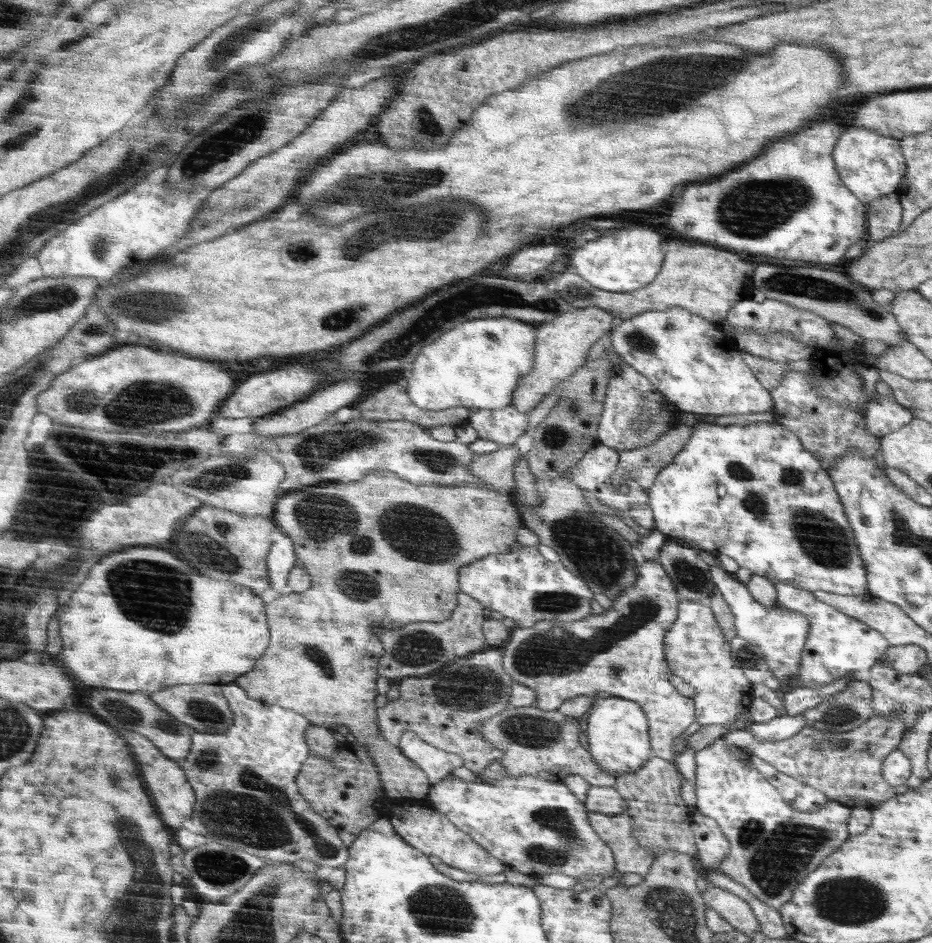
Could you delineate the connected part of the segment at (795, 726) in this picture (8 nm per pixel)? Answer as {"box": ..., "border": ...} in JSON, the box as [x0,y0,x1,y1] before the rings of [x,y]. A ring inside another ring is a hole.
{"box":[747,714,806,742],"border":[[[802,714],[776,716],[764,723],[751,722],[747,729],[758,738],[760,742],[774,742],[786,740],[797,735],[806,726],[806,718]]]}

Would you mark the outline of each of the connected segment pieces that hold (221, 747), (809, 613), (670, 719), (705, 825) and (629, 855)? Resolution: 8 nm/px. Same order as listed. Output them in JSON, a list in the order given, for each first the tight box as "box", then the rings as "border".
[{"box":[182,682,350,866],"border":[[[238,682],[225,685],[225,694],[236,713],[236,724],[228,732],[218,734],[197,731],[193,736],[192,752],[182,762],[188,780],[198,794],[196,811],[185,824],[187,829],[244,850],[267,862],[310,860],[317,866],[344,866],[350,858],[350,852],[345,842],[340,842],[340,833],[321,813],[314,811],[310,801],[298,791],[296,778],[310,754],[309,743],[305,738],[305,733],[311,727],[308,718],[294,709],[254,700]]]},{"box":[774,582,889,687],"border":[[[774,582],[774,586],[777,590],[775,604],[778,607],[804,613],[810,620],[809,640],[806,640],[802,652],[801,672],[796,687],[826,685],[854,671],[866,674],[889,648],[889,641],[881,632],[878,632],[878,629],[870,628],[865,621],[856,620],[840,609],[834,608],[833,605],[818,600],[813,591],[796,588],[784,582]]]},{"box":[501,562,697,805],"border":[[[642,562],[636,568],[636,580],[634,586],[624,588],[624,592],[612,600],[612,606],[604,610],[602,614],[590,614],[584,620],[577,622],[558,622],[546,620],[534,624],[530,628],[517,627],[510,636],[510,642],[501,646],[504,653],[504,668],[506,675],[512,678],[514,683],[524,684],[534,690],[536,701],[534,706],[544,711],[554,711],[565,701],[574,696],[588,696],[594,700],[600,692],[607,692],[626,700],[636,701],[645,711],[649,719],[650,750],[652,757],[671,761],[682,774],[682,788],[680,795],[684,804],[696,805],[696,752],[686,750],[674,752],[676,740],[682,733],[697,720],[696,705],[685,694],[678,692],[669,677],[672,676],[670,664],[666,664],[665,638],[670,625],[678,619],[678,611],[681,606],[681,598],[674,590],[674,582],[666,574],[660,562]]]},{"box":[689,810,730,871],"border":[[[696,810],[689,814],[689,818],[702,868],[706,871],[720,868],[722,859],[730,854],[729,840],[720,830],[718,823],[705,813]]]},{"box":[589,812,656,877],"border":[[[589,812],[590,824],[613,850],[617,861],[615,872],[626,875],[646,877],[656,858],[652,849],[646,849],[638,843],[633,834],[633,817],[626,813],[608,815],[601,812]]]}]

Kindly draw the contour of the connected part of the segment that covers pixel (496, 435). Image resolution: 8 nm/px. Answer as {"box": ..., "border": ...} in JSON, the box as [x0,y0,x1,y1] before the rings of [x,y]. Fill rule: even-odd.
{"box":[468,405,528,445],"border":[[[511,405],[501,410],[476,409],[472,410],[468,425],[477,433],[479,438],[500,444],[514,445],[518,437],[527,433],[528,415],[517,412]]]}

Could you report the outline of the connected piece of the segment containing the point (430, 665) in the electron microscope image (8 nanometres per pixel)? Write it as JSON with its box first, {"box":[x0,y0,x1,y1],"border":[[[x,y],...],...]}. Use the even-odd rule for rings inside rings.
{"box":[376,593,484,679],"border":[[[460,593],[457,596],[458,606],[454,608],[450,619],[444,622],[418,622],[406,624],[398,632],[376,630],[378,639],[384,646],[384,655],[378,659],[378,675],[387,679],[405,679],[431,675],[444,664],[453,663],[456,659],[468,657],[472,652],[484,650],[482,622],[484,622],[484,605],[472,596]]]}

